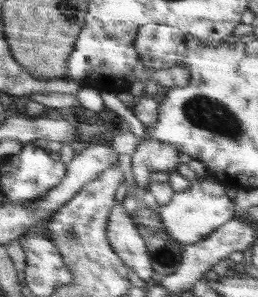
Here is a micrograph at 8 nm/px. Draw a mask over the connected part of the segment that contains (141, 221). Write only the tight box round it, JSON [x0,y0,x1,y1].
[131,207,183,275]

